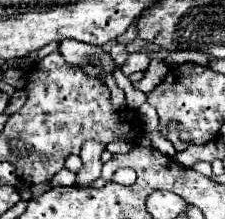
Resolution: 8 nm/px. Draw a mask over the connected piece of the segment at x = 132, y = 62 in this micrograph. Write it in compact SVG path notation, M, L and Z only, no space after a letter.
M134 52L134 54L128 54L126 62L122 64L122 72L124 72L126 76L130 76L132 72L144 72L144 70L148 68L148 64L150 64L148 54L144 54L144 52Z

